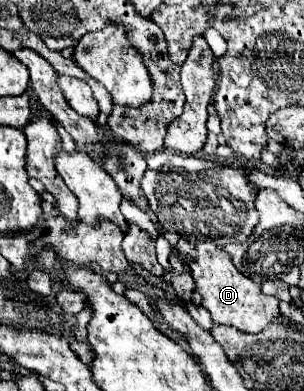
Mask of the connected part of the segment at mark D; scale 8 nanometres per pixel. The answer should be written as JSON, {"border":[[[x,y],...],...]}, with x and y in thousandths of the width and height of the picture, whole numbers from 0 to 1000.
{"border":[[[694,621],[648,627],[655,657],[641,673],[622,678],[628,703],[641,714],[641,744],[668,760],[661,780],[694,801],[707,831],[760,831],[806,852],[859,852],[872,836],[918,811],[918,765],[859,749],[859,729],[826,719],[819,708],[793,703],[773,678],[760,673],[753,647],[720,642]]]}

